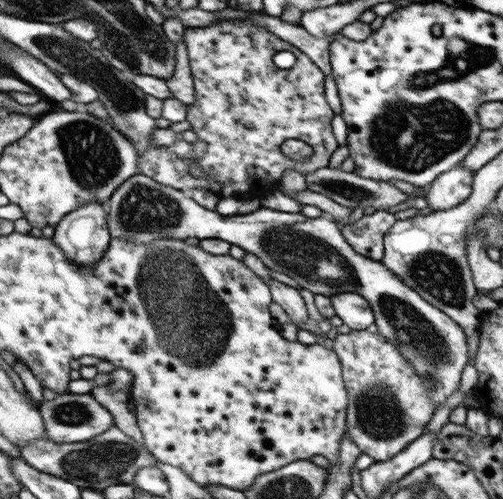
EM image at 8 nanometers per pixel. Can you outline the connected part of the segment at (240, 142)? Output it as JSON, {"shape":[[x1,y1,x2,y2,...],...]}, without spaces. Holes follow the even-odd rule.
{"shape":[[241,18,221,20,207,27,185,27,182,39,190,59,195,90,195,99,188,103,186,120,199,140,192,143,192,157,179,157,167,146,149,148,140,154,141,174,188,194,192,189,208,189,219,198,242,194,262,198,277,188,283,173,288,169,299,171,305,176,329,165,330,157,340,146,332,131,335,113,326,100,324,73,300,49,279,39,268,29,256,26,251,20],[279,51,292,51,296,57,295,67,279,69,273,59],[287,139,308,143,313,148,313,155,304,161,289,159,280,146],[192,161,203,167,206,177,193,177,189,172]]}

